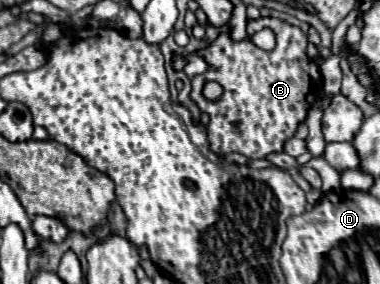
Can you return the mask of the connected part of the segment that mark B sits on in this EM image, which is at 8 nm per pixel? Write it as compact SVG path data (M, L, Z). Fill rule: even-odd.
M261 17L257 21L247 21L247 37L265 27L277 37L277 45L269 53L253 45L251 39L233 43L227 33L221 33L217 41L199 51L209 63L209 71L191 79L191 97L201 111L211 115L207 135L211 151L217 155L243 153L249 159L265 159L271 153L283 153L285 143L295 137L299 123L307 117L307 103L311 109L319 95L321 73L317 63L305 53L309 43L307 35L299 27L287 25L279 19ZM207 81L215 81L223 87L223 95L217 101L207 101L203 97L203 85Z

